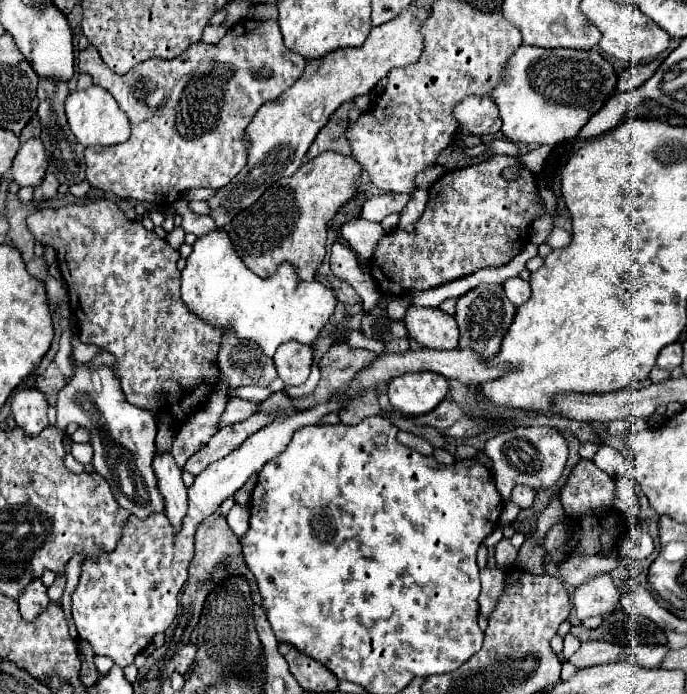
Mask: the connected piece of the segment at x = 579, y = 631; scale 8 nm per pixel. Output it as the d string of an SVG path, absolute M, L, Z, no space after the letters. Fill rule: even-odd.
M623 608L607 616L599 628L589 630L585 626L573 626L571 634L575 634L581 642L607 640L607 642L623 644L623 646L637 646L637 644L667 646L667 638L661 628L657 628L647 618L625 612Z

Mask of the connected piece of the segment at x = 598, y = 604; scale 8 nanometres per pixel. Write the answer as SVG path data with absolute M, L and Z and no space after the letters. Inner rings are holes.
M609 574L597 576L585 586L579 586L573 596L573 606L581 620L589 616L607 616L617 608L619 602L621 594Z

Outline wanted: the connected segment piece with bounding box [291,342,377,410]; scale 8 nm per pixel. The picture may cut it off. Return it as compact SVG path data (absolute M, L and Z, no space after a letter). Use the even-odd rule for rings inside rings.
M347 342L333 344L319 360L321 380L317 388L307 396L291 398L293 408L303 410L315 406L317 402L325 402L325 398L329 398L333 390L341 390L341 386L345 386L345 382L349 382L349 378L353 378L353 374L357 374L357 370L369 362L369 358L377 358L377 354L365 348L353 348Z

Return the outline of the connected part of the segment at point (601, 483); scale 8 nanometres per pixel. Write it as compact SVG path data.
M579 460L559 498L567 516L581 516L585 512L595 514L601 508L611 506L615 498L615 482L591 460Z

